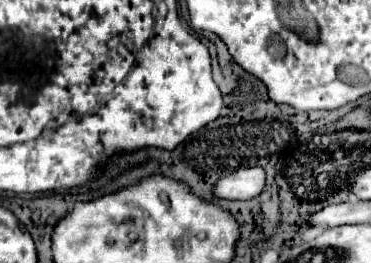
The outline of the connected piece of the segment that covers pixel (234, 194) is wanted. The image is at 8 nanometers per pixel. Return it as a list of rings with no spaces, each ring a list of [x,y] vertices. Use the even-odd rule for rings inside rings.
[[[239,168],[227,178],[221,178],[215,184],[215,196],[227,200],[249,200],[263,192],[265,188],[265,168]]]

